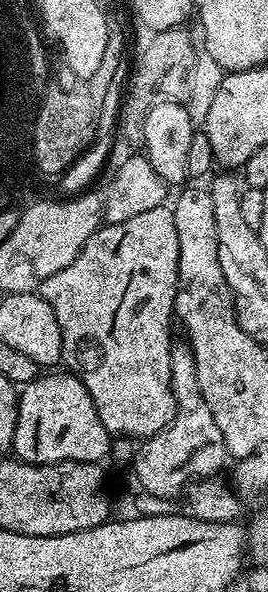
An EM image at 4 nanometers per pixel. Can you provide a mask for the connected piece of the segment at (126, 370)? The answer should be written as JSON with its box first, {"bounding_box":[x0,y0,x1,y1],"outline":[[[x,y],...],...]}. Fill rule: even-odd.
{"bounding_box":[36,204,178,439],"outline":[[[161,204],[152,207],[152,211],[144,211],[132,219],[124,219],[124,223],[103,224],[88,239],[88,243],[84,243],[80,255],[76,255],[76,259],[72,259],[72,263],[68,263],[68,267],[56,271],[56,275],[48,275],[48,279],[44,279],[44,283],[38,286],[36,292],[39,297],[44,298],[50,304],[56,315],[56,323],[60,323],[62,361],[65,368],[75,377],[86,382],[86,390],[88,395],[92,395],[96,415],[100,415],[100,423],[104,423],[104,427],[111,435],[118,436],[119,433],[122,437],[145,439],[156,435],[156,431],[168,427],[172,423],[176,411],[176,399],[172,395],[172,371],[170,370],[170,346],[172,344],[170,321],[172,325],[175,320],[174,300],[178,294],[178,236],[176,235],[173,208]]]}

